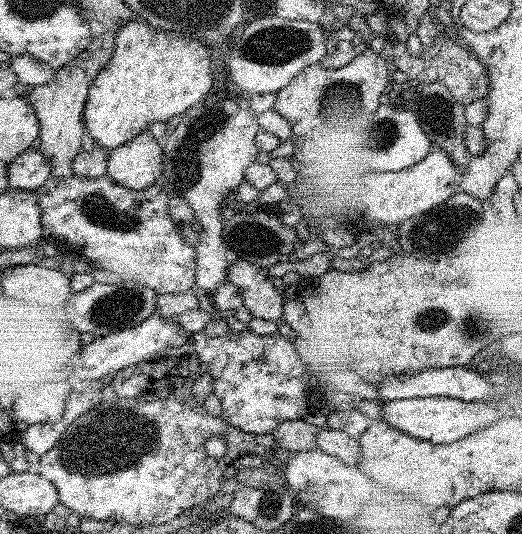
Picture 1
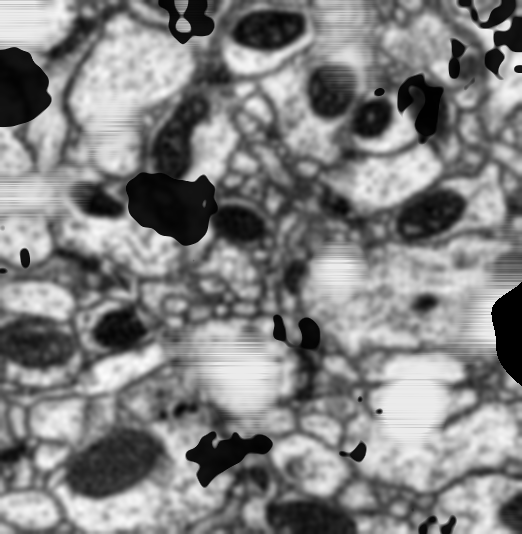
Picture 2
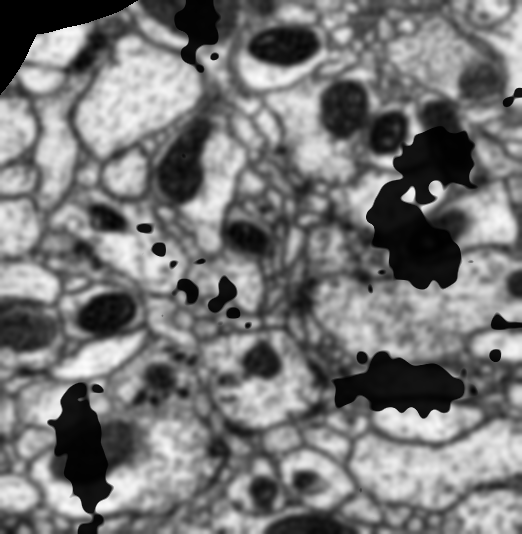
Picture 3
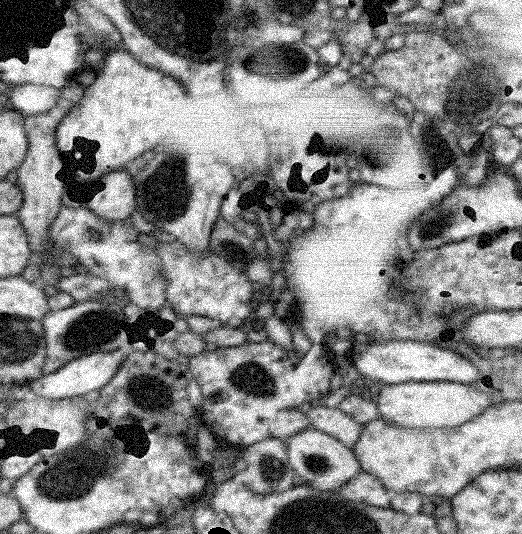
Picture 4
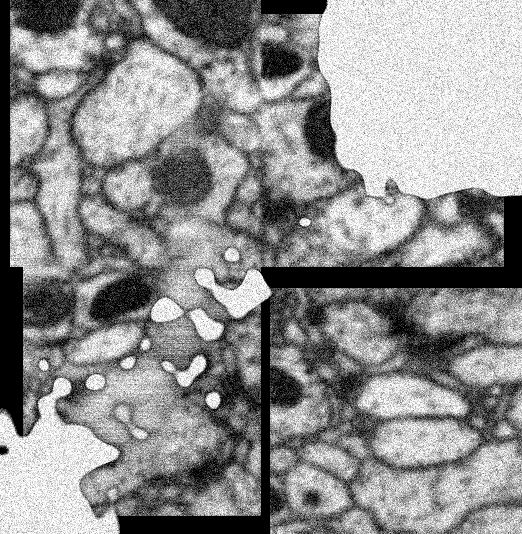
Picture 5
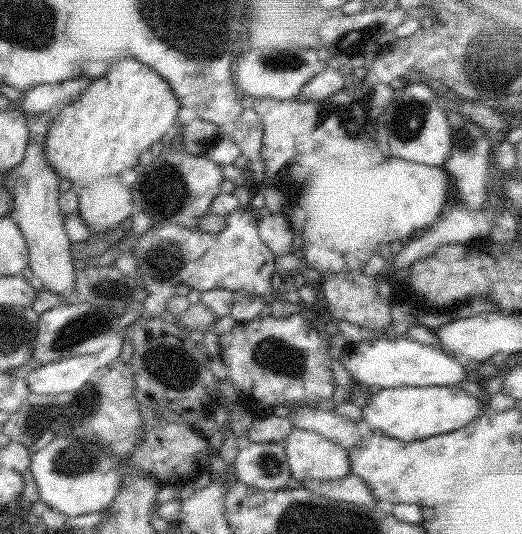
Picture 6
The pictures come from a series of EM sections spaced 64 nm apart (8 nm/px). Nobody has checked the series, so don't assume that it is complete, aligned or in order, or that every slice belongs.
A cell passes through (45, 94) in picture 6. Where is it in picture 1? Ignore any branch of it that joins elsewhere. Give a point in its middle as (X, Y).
(29, 70)

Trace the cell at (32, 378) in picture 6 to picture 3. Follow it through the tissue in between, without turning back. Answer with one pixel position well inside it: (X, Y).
(99, 359)

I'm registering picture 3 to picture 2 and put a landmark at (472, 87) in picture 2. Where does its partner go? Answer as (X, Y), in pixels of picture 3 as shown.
(483, 103)

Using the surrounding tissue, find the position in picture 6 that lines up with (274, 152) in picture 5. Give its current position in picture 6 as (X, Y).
(281, 149)

